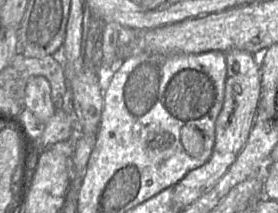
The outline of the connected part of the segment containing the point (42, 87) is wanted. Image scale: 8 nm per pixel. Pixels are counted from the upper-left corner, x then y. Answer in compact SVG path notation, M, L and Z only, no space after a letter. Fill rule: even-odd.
M33 76L28 80L25 88L25 108L44 123L56 112L51 98L50 83L44 76Z

